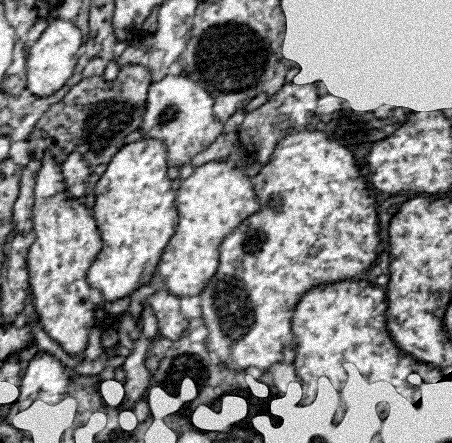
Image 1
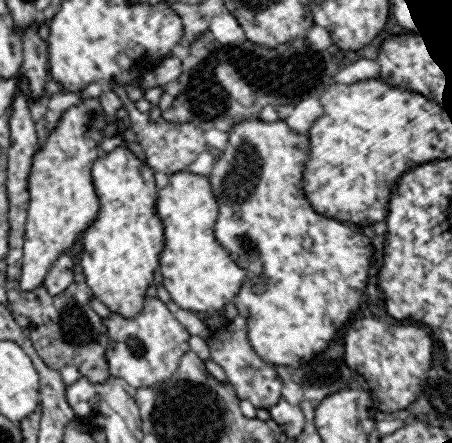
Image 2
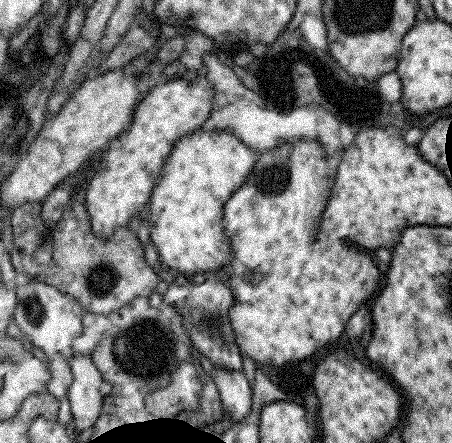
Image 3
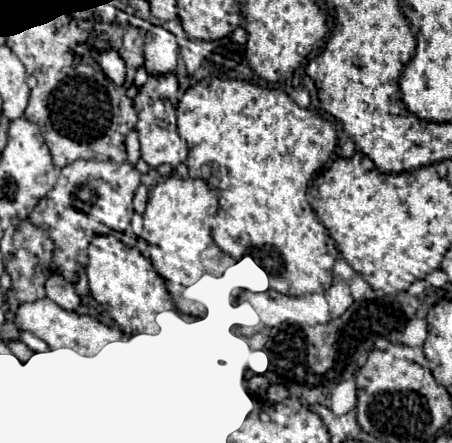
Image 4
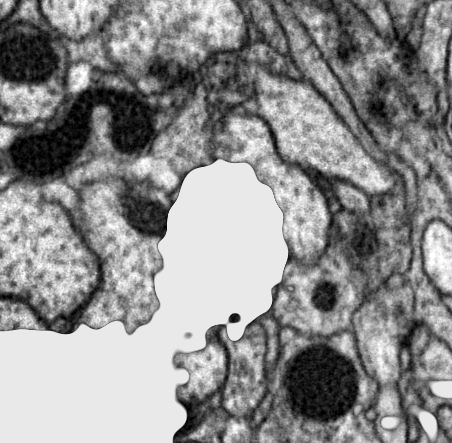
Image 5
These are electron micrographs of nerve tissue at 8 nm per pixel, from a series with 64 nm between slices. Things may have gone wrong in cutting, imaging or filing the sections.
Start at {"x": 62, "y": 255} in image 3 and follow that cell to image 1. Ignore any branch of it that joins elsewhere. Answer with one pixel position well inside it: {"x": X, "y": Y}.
{"x": 181, "y": 112}

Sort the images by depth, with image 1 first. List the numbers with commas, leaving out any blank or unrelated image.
1, 2, 5, 4, 3

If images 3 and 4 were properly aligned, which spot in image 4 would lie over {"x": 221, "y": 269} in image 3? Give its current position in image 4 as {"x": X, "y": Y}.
{"x": 206, "y": 180}

